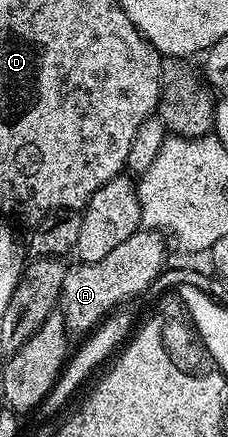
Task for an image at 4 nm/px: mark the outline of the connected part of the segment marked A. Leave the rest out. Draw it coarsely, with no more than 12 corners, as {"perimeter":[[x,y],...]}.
{"perimeter":[[139,229],[107,257],[66,266],[66,331],[88,336],[145,295],[166,236]]}

